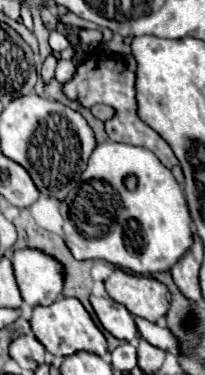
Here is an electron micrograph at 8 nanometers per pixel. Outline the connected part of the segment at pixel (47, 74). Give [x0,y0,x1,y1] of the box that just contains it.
[40,56,56,84]

